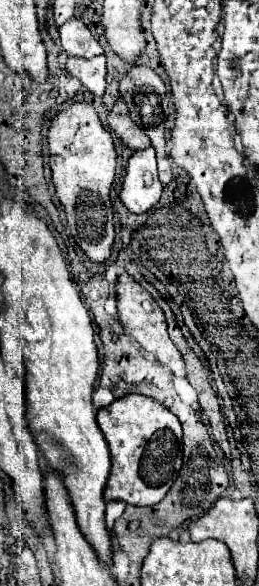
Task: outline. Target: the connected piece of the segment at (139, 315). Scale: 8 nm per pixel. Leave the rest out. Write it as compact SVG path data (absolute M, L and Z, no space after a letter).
M122 272L116 280L116 308L118 318L122 322L122 328L126 334L130 334L146 352L152 352L162 364L170 366L170 370L178 376L184 376L184 360L178 348L172 344L168 332L166 332L166 320L160 310L160 306L154 302L154 298L138 284L134 282L126 272Z

